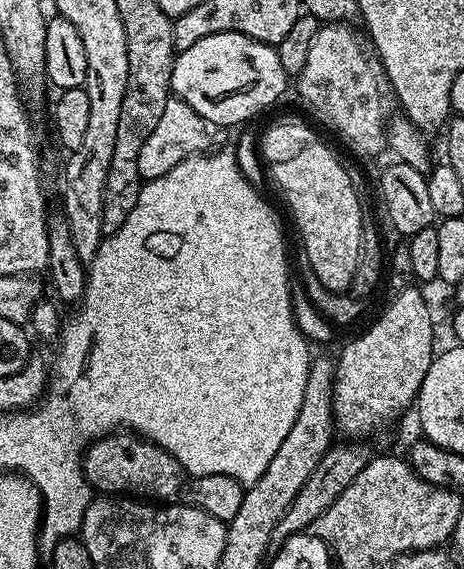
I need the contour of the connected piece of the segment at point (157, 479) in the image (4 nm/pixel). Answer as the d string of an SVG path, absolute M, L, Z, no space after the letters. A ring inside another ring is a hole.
M112 433L104 435L102 439L96 439L87 448L83 456L83 476L91 484L96 492L107 497L142 497L147 501L162 501L164 504L185 503L189 507L205 509L213 517L217 517L223 523L230 523L237 512L241 510L244 484L238 483L228 475L189 475L177 457L170 455L165 449L161 449L149 439L144 439L134 433Z

